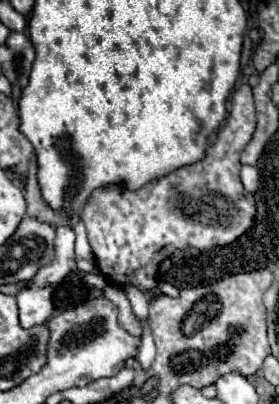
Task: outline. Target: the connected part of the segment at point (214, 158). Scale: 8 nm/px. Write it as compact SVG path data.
M241 85L233 93L231 101L231 113L227 125L219 131L217 141L207 149L207 155L203 161L197 161L193 165L181 167L167 177L155 179L149 185L145 185L139 191L127 191L119 187L107 187L97 189L93 195L93 201L89 205L89 213L85 215L85 227L89 235L89 243L95 255L95 261L105 277L109 277L111 283L123 287L123 285L135 285L143 291L151 289L157 279L157 267L163 259L167 259L177 249L195 247L195 249L209 249L217 245L227 245L243 233L243 229L251 227L251 213L255 213L255 201L253 195L247 195L243 191L243 185L239 181L239 153L245 149L245 145L251 141L255 131L255 105L249 85Z

